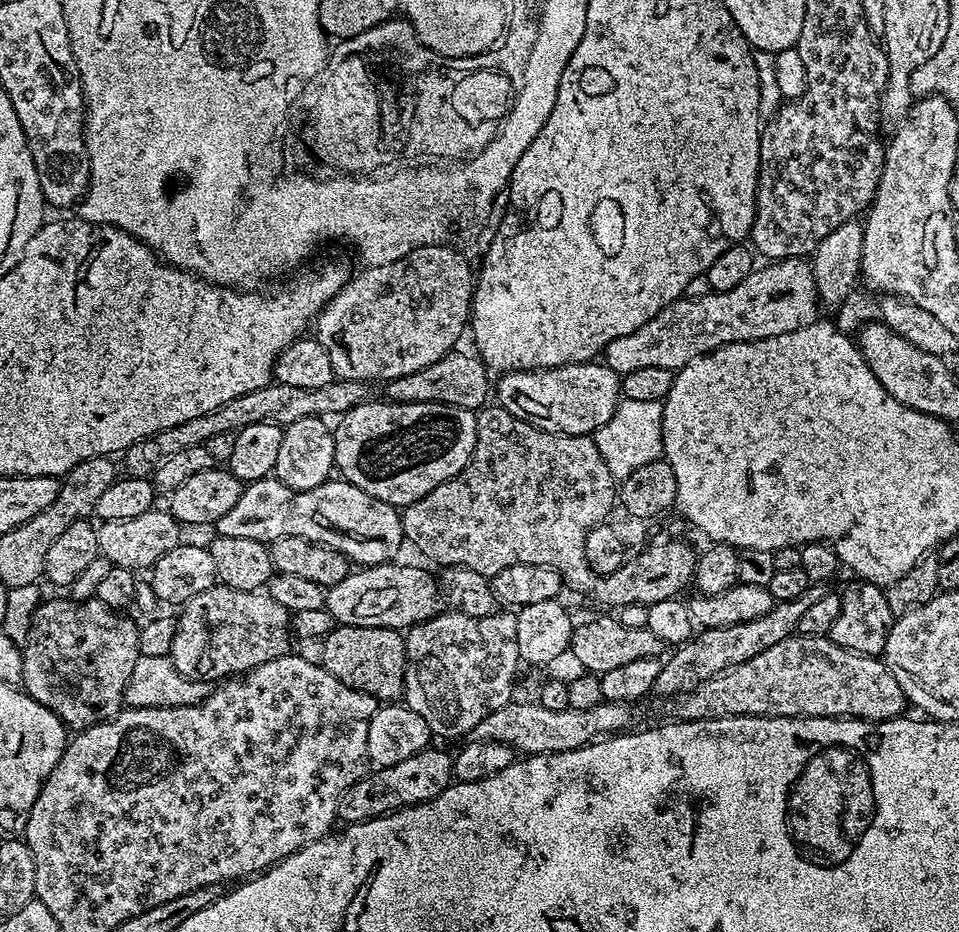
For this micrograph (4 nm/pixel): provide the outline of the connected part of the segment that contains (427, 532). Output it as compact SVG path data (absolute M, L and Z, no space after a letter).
M485 406L479 409L476 417L476 449L472 451L472 458L463 472L453 476L444 484L438 485L430 494L426 494L418 502L407 505L403 509L404 534L409 541L420 544L420 548L432 560L437 560L440 566L460 564L470 570L478 570L478 574L486 577L497 576L506 566L515 564L533 564L534 566L546 566L560 571L560 516L576 516L576 524L584 528L584 532L590 534L592 528L605 523L612 512L612 503L618 500L618 484L613 480L602 454L598 450L595 439L587 436L567 436L566 434L554 434L534 426L530 422L522 422L522 418L514 418L505 408L499 406Z

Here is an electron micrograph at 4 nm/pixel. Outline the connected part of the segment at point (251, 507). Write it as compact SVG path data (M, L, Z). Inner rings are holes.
M275 478L249 483L227 514L216 521L219 535L230 538L250 538L259 544L271 545L283 536L304 536L312 544L325 545L339 531L341 519L341 479L330 478L314 490L299 492Z

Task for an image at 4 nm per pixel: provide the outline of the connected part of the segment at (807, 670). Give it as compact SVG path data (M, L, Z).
M787 636L778 646L754 654L746 662L702 682L686 694L689 720L713 720L727 716L838 716L857 720L893 720L906 712L906 697L898 678L875 656L864 656L836 645L828 636Z

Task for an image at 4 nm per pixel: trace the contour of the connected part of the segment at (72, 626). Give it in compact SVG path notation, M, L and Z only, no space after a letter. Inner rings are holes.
M79 598L80 600L48 600L36 612L36 617L32 620L32 641L29 642L28 648L23 649L24 665L22 666L23 691L34 697L42 706L52 709L56 717L60 719L69 729L83 730L92 728L95 724L105 724L107 720L113 720L121 712L125 711L124 695L126 694L128 683L131 675L134 674L134 668L140 660L140 631L141 625L135 624L128 614L121 614L117 609L106 605L97 598Z

